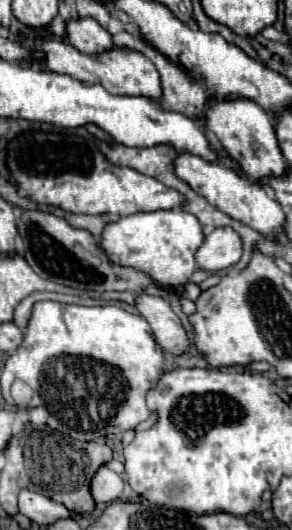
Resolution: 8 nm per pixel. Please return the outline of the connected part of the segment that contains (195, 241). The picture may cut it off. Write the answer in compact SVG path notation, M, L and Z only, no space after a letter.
M184 209L136 213L108 223L100 241L104 241L104 249L108 249L112 261L132 265L134 269L148 273L154 281L160 281L160 285L180 289L180 285L190 281L190 275L196 269L196 251L204 243L204 227Z

